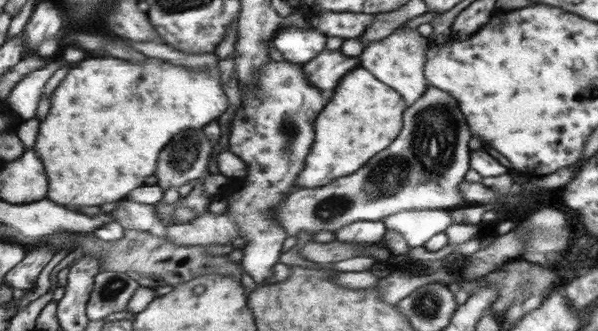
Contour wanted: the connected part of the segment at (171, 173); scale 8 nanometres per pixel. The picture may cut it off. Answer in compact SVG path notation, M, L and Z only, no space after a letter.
M203 129L182 130L165 148L165 154L161 154L156 184L165 191L205 176L213 145Z

